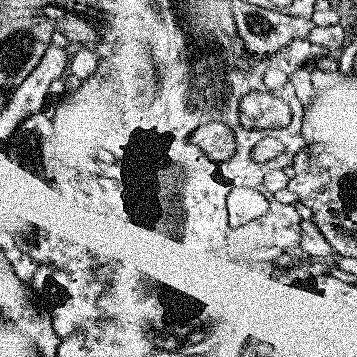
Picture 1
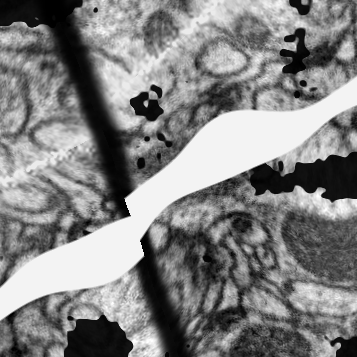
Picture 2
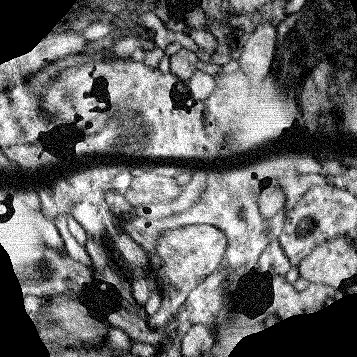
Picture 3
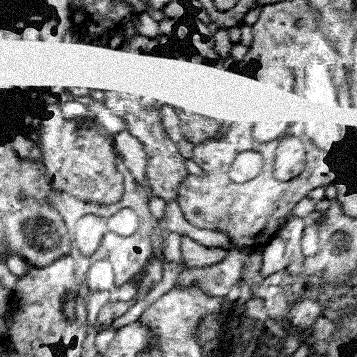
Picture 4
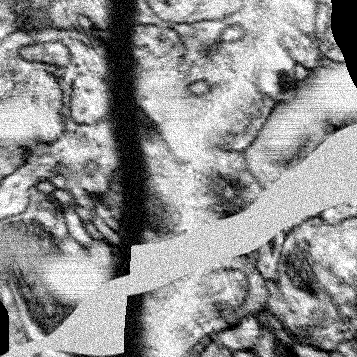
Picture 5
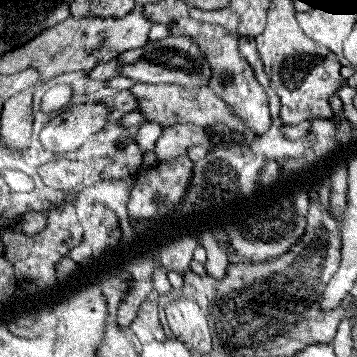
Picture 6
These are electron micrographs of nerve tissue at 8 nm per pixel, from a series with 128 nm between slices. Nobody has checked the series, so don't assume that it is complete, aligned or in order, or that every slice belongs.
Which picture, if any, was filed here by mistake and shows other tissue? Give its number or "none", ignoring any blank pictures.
none

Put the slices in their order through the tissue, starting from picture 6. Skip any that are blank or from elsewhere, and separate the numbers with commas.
6, 5, 2, 4, 3, 1

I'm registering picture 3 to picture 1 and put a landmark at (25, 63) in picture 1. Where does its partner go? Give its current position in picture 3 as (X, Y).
(69, 304)

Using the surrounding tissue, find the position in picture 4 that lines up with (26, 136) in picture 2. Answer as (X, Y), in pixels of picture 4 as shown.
(129, 21)

